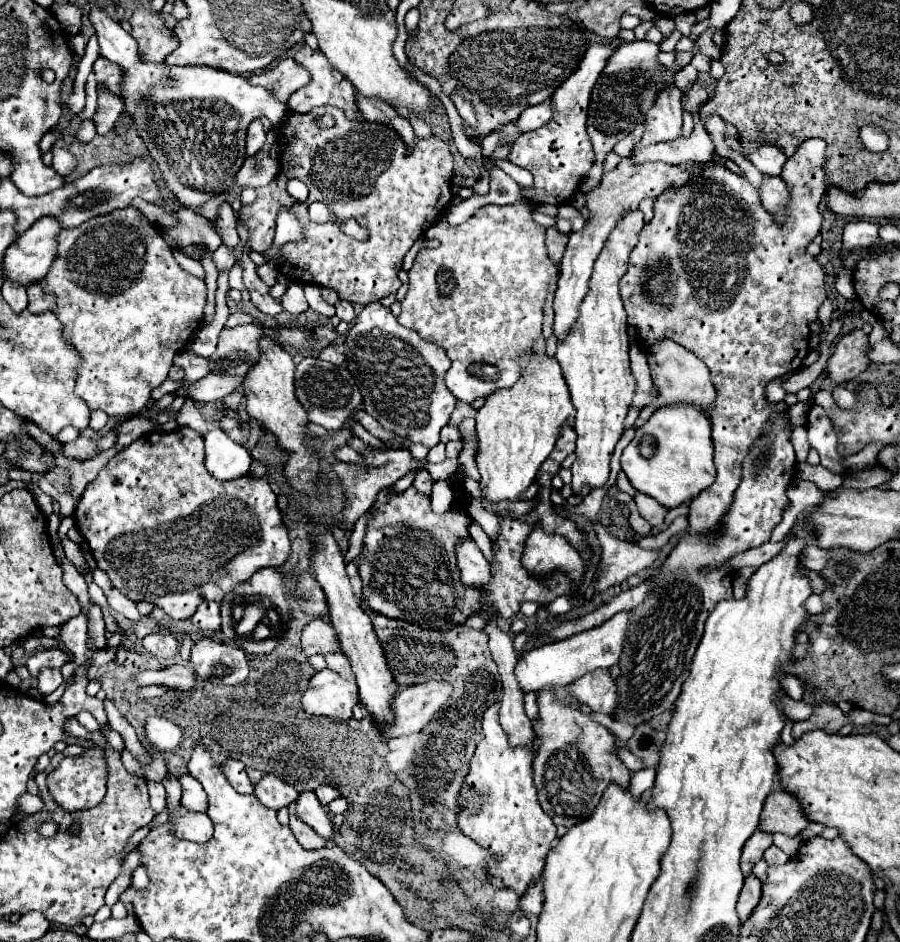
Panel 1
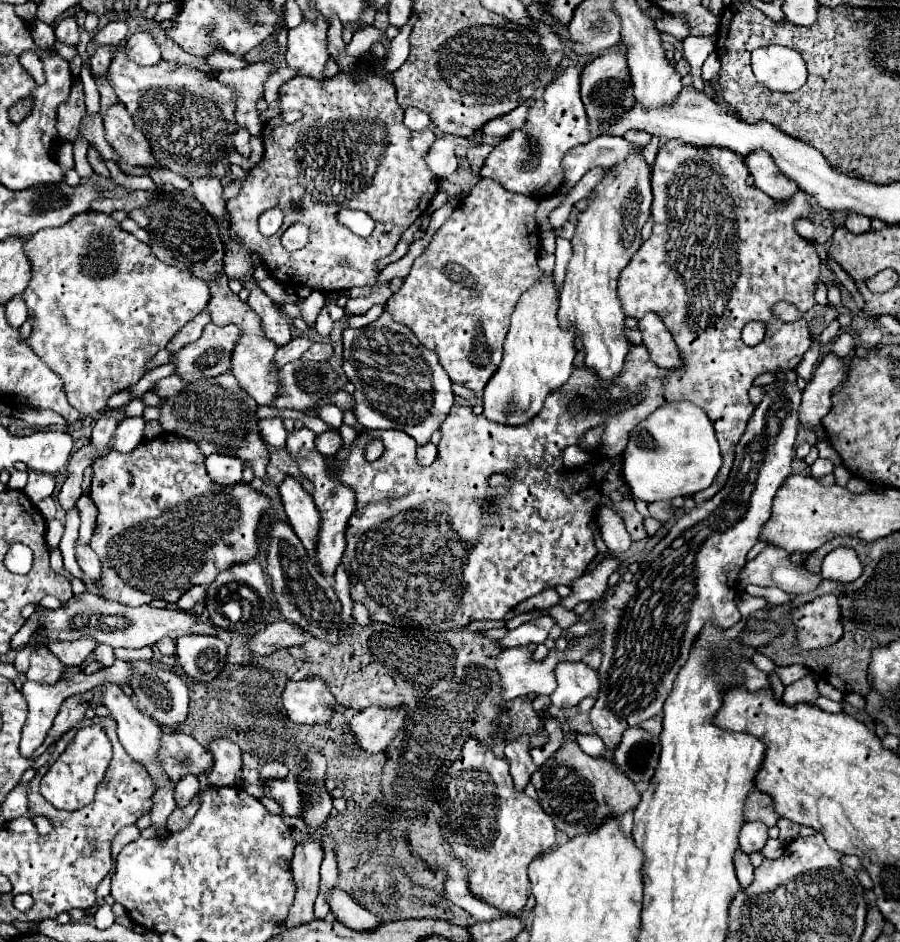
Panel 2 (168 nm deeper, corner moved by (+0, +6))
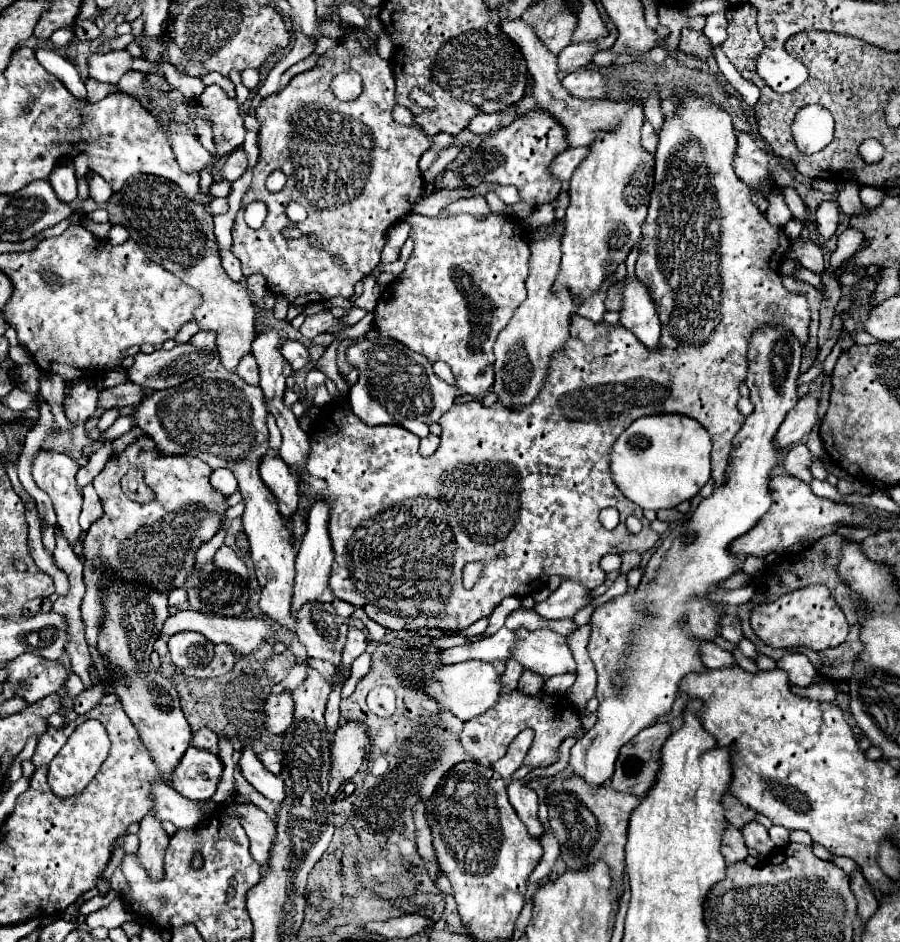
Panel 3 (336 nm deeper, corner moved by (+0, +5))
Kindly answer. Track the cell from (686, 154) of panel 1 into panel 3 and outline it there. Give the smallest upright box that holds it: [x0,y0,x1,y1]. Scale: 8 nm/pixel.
[551,147,591,181]

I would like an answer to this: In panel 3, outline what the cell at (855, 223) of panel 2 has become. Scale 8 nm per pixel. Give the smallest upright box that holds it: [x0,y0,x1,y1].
[837,183,863,217]

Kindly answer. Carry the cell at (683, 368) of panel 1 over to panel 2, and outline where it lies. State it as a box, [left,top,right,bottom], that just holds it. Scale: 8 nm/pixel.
[637,312,681,368]

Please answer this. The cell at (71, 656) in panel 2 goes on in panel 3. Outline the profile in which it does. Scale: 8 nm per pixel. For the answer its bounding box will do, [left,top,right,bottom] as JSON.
[81,437,227,647]

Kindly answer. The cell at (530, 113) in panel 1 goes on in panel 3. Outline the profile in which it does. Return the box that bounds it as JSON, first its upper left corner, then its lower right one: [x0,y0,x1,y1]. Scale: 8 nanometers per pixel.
[469,113,503,135]

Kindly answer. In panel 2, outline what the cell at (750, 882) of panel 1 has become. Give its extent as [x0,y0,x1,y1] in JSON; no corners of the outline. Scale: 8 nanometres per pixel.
[733,850,753,884]

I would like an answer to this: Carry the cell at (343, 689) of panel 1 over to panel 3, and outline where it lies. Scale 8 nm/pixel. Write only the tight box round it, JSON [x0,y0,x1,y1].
[265,691,295,733]

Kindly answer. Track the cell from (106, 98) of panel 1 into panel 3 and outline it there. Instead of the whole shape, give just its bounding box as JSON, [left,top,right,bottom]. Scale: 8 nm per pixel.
[87,171,113,203]

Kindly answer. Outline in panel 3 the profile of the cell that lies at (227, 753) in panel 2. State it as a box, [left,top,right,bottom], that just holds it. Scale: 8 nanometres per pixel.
[193,729,219,755]

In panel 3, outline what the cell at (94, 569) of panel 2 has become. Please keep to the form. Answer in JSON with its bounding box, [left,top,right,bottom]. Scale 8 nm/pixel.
[33,451,85,547]

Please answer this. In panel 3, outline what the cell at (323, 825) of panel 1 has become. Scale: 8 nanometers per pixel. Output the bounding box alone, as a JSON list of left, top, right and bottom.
[239,749,285,805]

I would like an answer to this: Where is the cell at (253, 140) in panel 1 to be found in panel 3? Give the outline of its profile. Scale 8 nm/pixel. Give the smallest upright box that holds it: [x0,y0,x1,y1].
[221,147,247,181]

